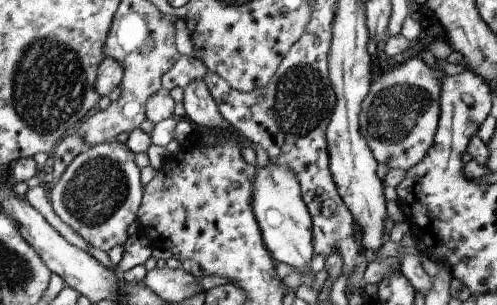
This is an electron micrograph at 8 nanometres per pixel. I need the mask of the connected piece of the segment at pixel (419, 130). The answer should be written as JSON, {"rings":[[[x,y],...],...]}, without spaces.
{"rings":[[[413,57],[393,64],[371,80],[366,96],[360,102],[358,126],[376,164],[408,170],[422,160],[432,146],[438,126],[440,80],[432,68]]]}

